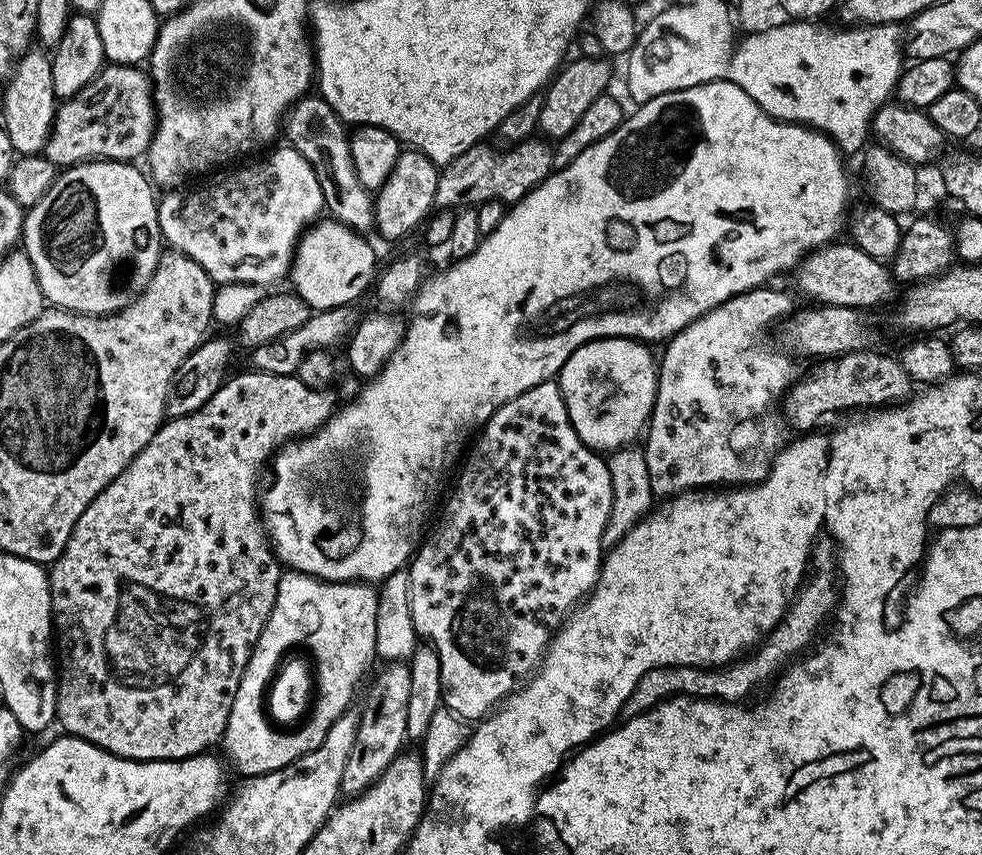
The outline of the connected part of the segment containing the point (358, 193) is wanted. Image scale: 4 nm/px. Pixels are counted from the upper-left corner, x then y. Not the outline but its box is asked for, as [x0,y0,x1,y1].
[282,94,376,234]

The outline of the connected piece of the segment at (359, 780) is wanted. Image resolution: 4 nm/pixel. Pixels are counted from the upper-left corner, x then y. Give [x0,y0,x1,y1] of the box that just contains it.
[340,662,411,798]

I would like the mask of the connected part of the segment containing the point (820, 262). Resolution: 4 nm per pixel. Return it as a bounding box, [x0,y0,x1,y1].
[794,242,898,310]

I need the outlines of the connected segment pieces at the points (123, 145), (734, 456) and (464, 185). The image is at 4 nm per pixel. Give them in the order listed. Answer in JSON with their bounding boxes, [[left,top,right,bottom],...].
[[42,63,156,169],[642,286,802,498],[434,139,554,210]]

